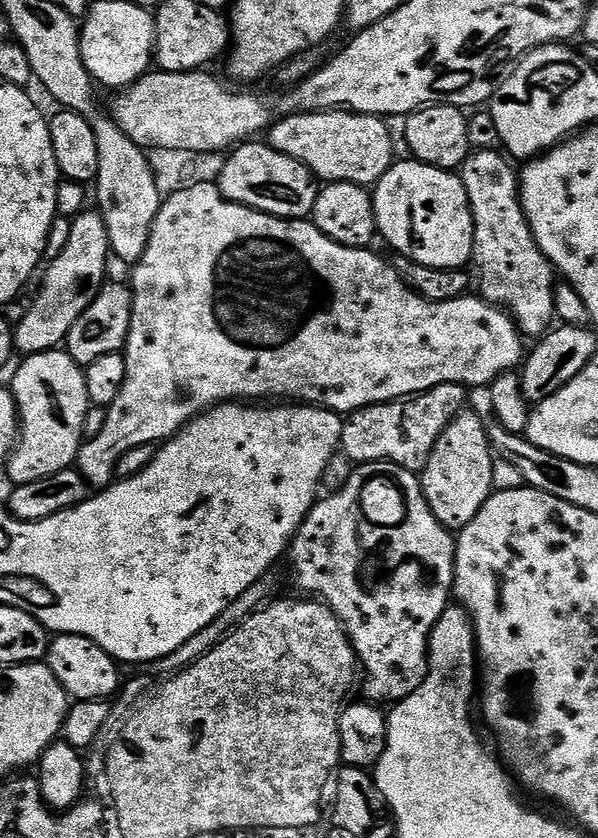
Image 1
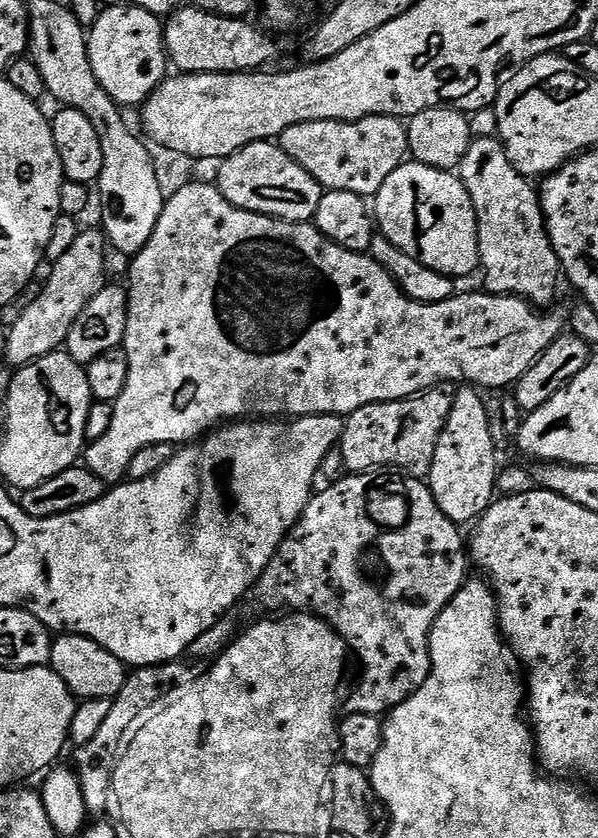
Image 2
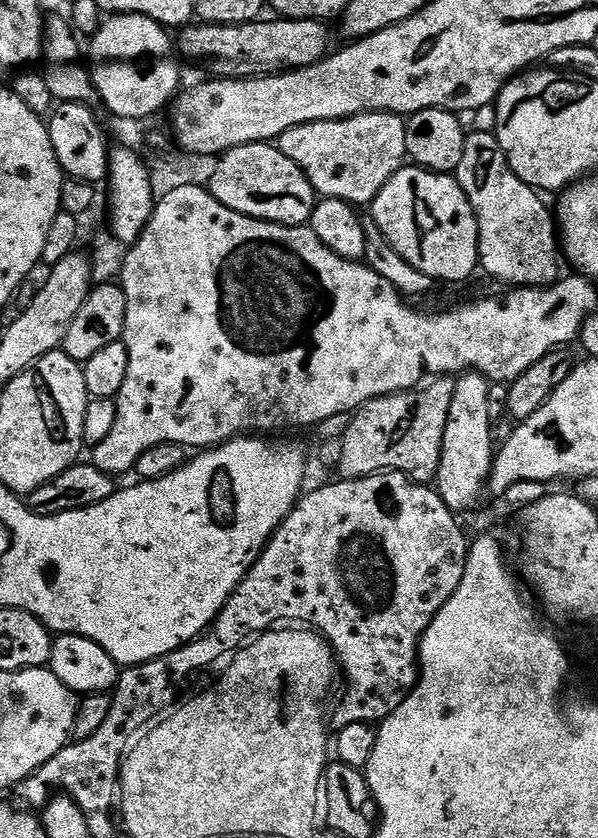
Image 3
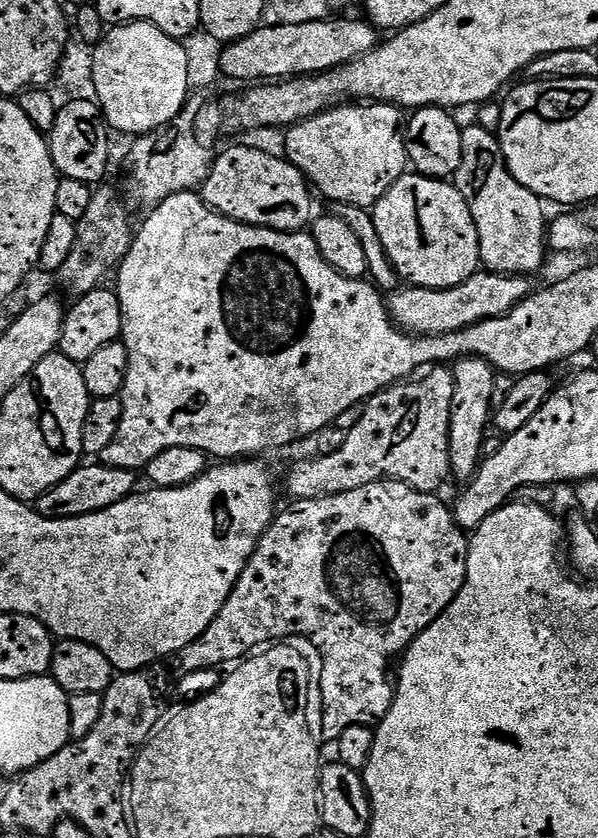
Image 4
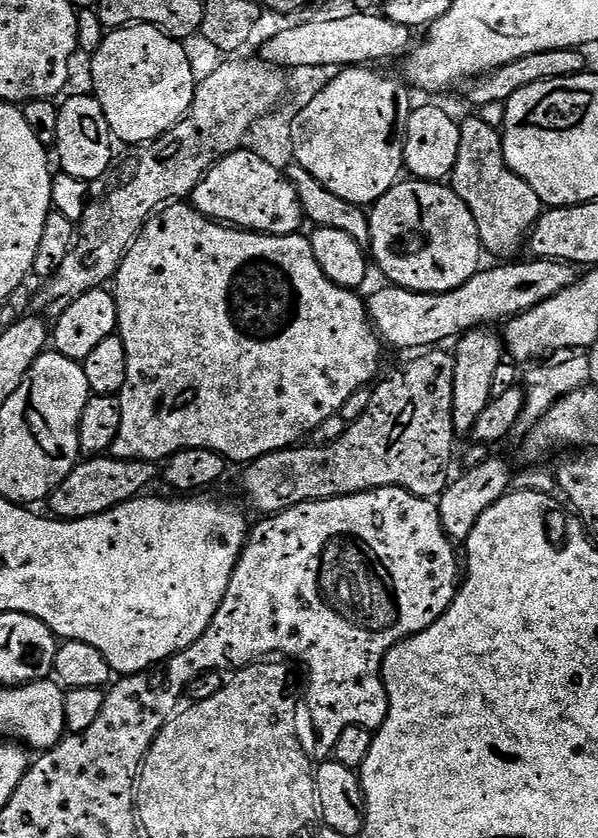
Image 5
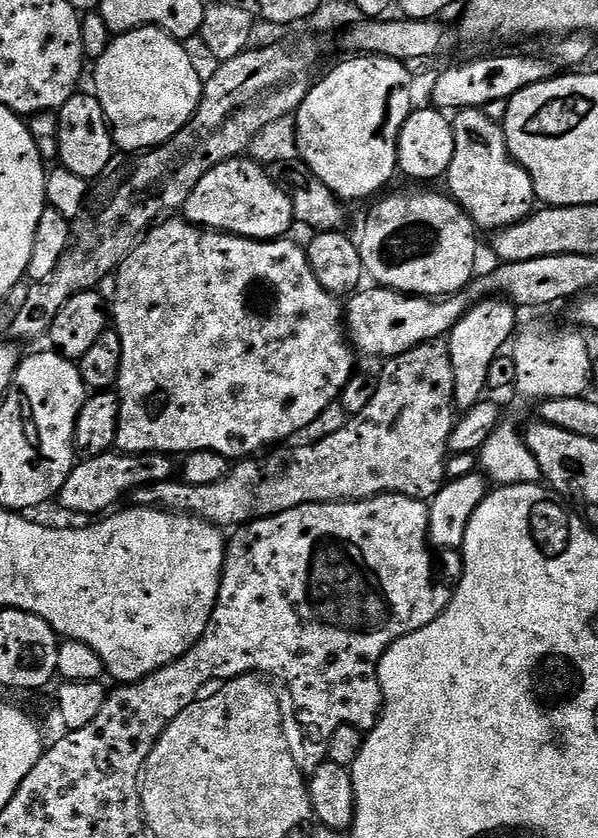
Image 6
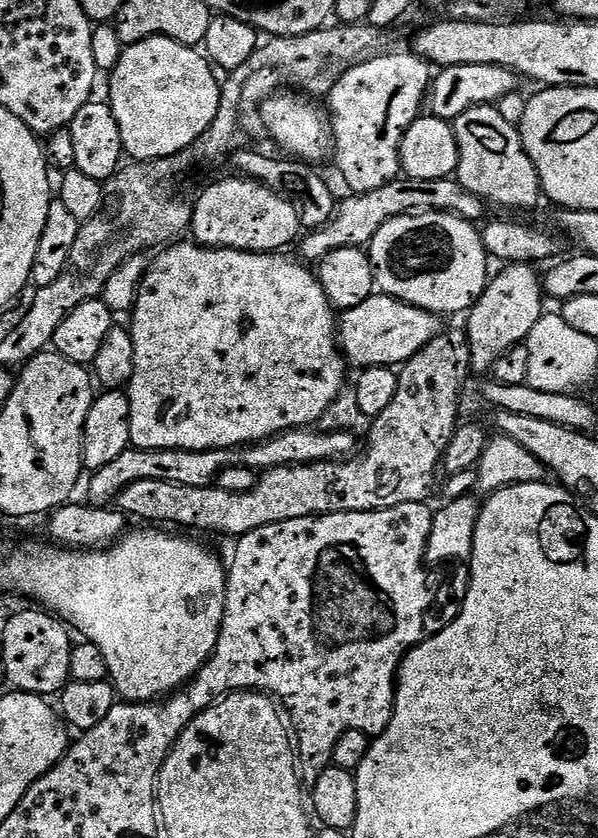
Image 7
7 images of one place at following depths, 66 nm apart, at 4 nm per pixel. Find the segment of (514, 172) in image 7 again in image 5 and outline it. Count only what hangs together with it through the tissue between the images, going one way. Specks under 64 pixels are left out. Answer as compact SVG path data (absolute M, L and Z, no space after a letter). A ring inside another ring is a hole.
M472 114L468 121L460 124L460 145L458 146L458 162L450 177L450 187L466 202L470 214L474 214L474 222L478 226L480 242L485 253L492 256L516 256L520 247L525 247L526 237L542 215L542 205L538 194L518 174L510 170L504 157L504 141L501 133L494 126L486 126L479 115Z

